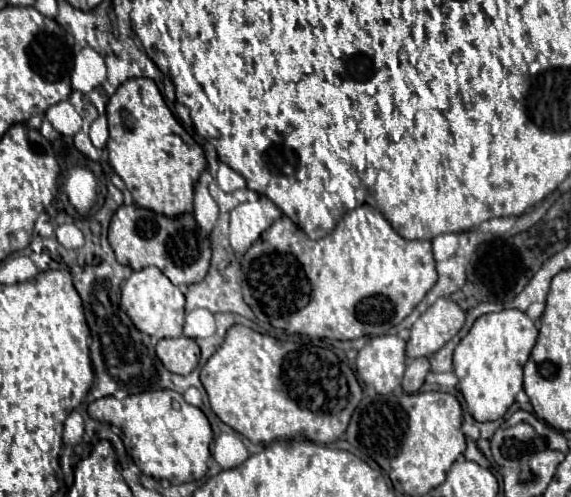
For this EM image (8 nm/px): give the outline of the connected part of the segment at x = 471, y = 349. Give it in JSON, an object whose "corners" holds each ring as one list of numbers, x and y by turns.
{"corners":[[501,310,483,314,475,320,473,328,467,332,467,336,457,344,453,352,453,372,459,378,459,390,467,402,469,414,477,422,489,422,499,420,507,408,515,402,515,394,523,388,523,364,527,362,533,346,537,340,537,328,531,318,527,318,521,310]]}

